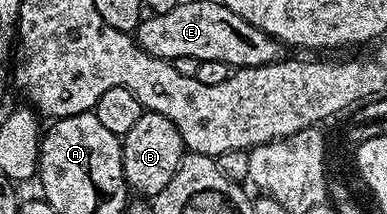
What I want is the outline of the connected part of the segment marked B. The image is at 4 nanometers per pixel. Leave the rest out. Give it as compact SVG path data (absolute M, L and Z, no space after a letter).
M142 110L139 121L123 137L121 145L123 153L123 173L130 192L141 197L155 197L175 177L181 164L181 158L186 155L187 148L179 129L163 113Z

